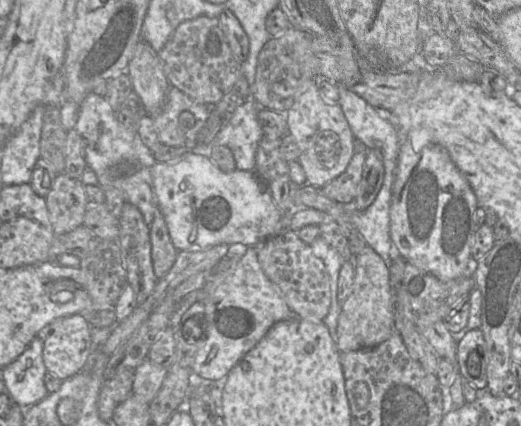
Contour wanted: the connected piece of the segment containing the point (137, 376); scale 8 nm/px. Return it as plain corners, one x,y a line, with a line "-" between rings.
148,358
134,369
133,394
150,405
160,390
168,369

